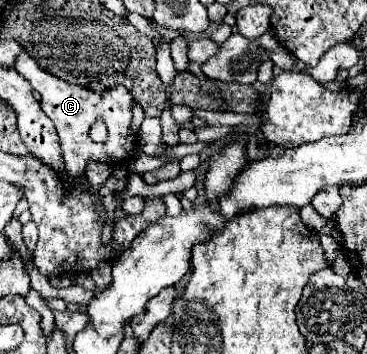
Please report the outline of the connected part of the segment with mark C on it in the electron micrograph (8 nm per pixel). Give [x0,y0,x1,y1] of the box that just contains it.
[16,52,138,192]

